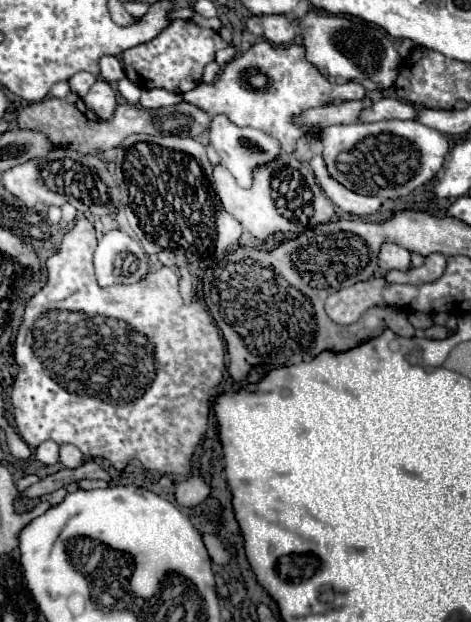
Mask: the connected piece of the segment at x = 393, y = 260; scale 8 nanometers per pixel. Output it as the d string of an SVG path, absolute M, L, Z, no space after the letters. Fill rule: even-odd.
M383 243L379 249L379 267L383 271L391 271L391 269L409 269L409 251L399 247L397 243Z

